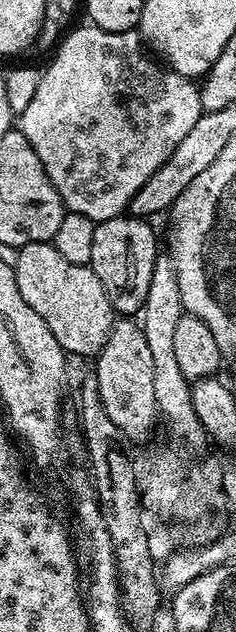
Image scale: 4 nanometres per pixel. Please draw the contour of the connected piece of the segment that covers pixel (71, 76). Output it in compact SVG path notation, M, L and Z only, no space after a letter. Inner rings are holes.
M86 23L83 29L71 28L61 38L56 49L58 54L55 55L54 62L47 69L44 69L40 79L40 87L36 87L36 96L32 99L32 103L28 103L28 107L20 114L20 121L22 121L20 132L28 139L32 151L36 151L36 155L48 175L48 179L54 184L59 195L62 196L63 206L69 212L84 215L95 223L107 221L127 212L130 200L144 187L149 177L173 155L177 144L184 139L188 131L194 128L197 120L204 113L202 94L199 86L191 78L181 77L179 73L173 71L161 73L158 69L146 69L143 71L142 77L134 77L134 69L130 66L129 55L126 53L113 53L110 50L110 41L112 41L111 34L105 33L93 23Z

